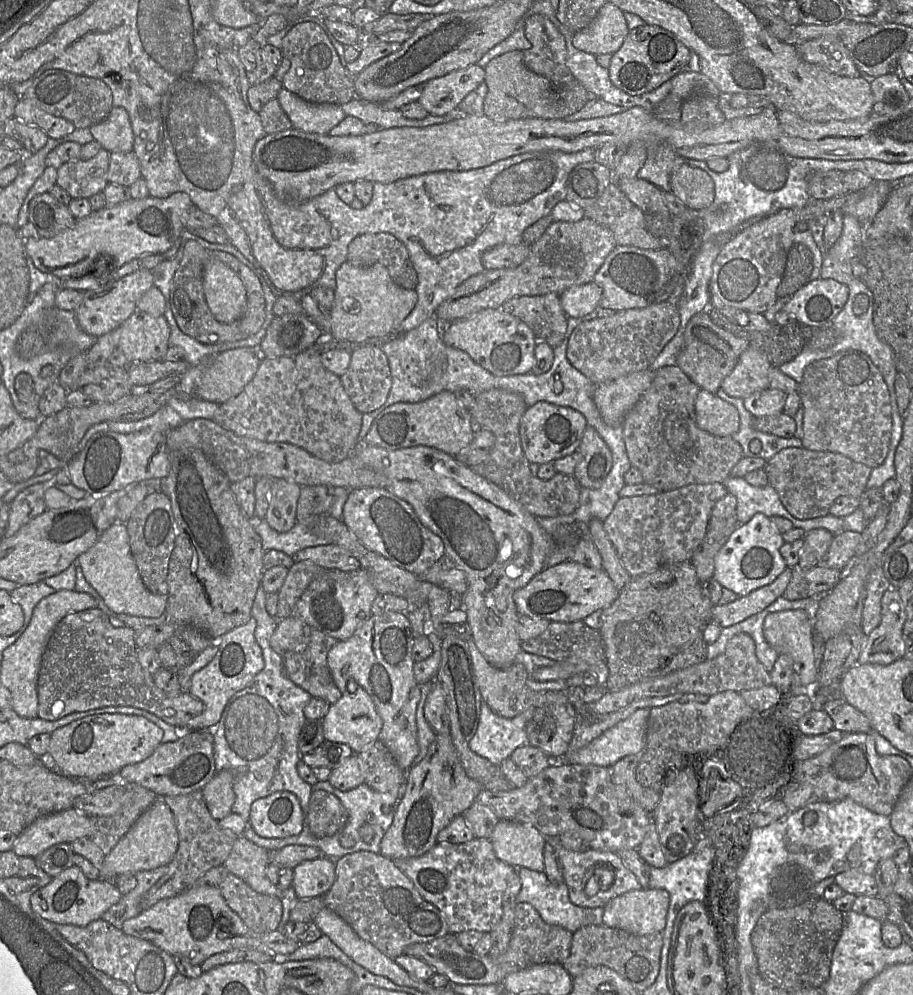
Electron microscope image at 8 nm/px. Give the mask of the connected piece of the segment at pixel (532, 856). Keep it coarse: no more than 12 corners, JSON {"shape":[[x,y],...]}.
{"shape":[[499,819],[489,839],[503,862],[544,872],[546,837]]}

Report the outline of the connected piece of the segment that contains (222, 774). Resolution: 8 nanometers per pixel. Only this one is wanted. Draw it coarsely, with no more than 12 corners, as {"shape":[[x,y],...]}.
{"shape":[[216,772],[202,794],[211,816],[232,812],[235,773]]}

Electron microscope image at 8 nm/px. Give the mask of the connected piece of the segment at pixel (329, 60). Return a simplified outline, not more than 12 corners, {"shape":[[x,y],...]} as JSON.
{"shape":[[323,25],[293,27],[282,86],[302,99],[342,105],[355,79]]}

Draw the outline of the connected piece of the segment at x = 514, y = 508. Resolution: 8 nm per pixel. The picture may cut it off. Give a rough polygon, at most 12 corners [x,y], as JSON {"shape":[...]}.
{"shape":[[356,445],[464,571],[472,638],[521,651],[513,593],[554,540],[441,450]]}

